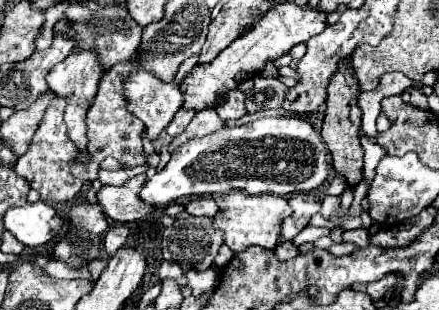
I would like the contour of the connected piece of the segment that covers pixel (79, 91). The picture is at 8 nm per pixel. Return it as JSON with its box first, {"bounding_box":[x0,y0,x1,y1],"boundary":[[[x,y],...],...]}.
{"bounding_box":[46,51,102,163],"boundary":[[[74,51],[66,61],[58,63],[50,75],[46,77],[48,85],[50,85],[50,91],[56,93],[58,97],[66,99],[68,105],[64,109],[64,121],[66,121],[66,127],[68,127],[68,137],[74,141],[74,145],[78,147],[78,163],[86,163],[86,159],[90,159],[88,151],[86,151],[86,145],[88,145],[88,137],[86,137],[86,113],[88,113],[88,107],[92,105],[94,97],[96,97],[96,89],[98,89],[98,83],[102,79],[102,71],[100,71],[100,63],[98,63],[98,55],[94,55],[94,51]]]}

